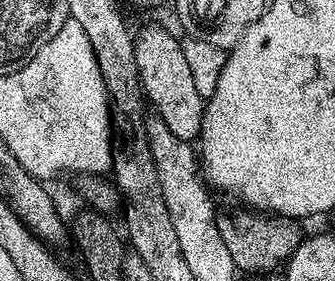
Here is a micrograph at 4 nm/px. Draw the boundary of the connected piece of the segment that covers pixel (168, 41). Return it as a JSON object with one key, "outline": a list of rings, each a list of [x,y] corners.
{"outline":[[[150,25],[142,28],[135,34],[134,54],[136,55],[136,65],[138,78],[141,80],[143,96],[145,100],[156,109],[157,118],[162,120],[166,127],[172,131],[181,141],[193,142],[200,134],[202,128],[202,117],[206,103],[204,98],[196,89],[193,82],[192,71],[185,60],[183,47],[179,38],[172,37],[171,33],[160,25]]]}

